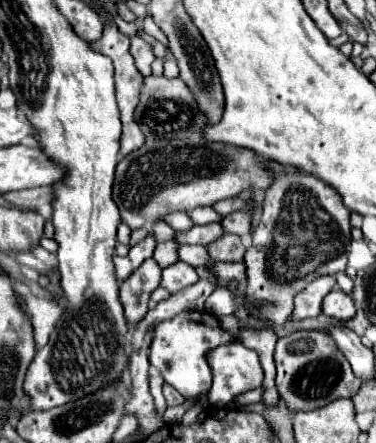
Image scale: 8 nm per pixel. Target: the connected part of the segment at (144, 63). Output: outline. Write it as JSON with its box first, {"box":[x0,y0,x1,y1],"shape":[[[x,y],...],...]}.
{"box":[130,37,156,75],"shape":[[[132,37],[132,43],[130,43],[130,53],[136,61],[136,67],[142,75],[150,75],[150,63],[156,59],[154,57],[154,51],[152,51],[152,45],[148,41],[144,41],[142,37]]]}

